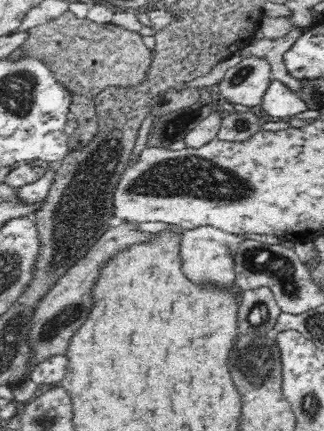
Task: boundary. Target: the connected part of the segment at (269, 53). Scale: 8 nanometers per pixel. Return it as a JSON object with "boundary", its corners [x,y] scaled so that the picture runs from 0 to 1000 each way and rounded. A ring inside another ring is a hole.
{"boundary":[[[889,39],[889,53],[895,53],[895,70],[864,93],[855,88],[852,93],[833,93],[830,88],[775,93],[747,114],[747,132],[790,132],[821,142],[836,162],[833,186],[858,186],[914,216],[914,209],[926,204],[926,193],[895,174],[873,132],[892,111],[938,79],[941,65],[920,60],[920,51],[904,39]]]}

